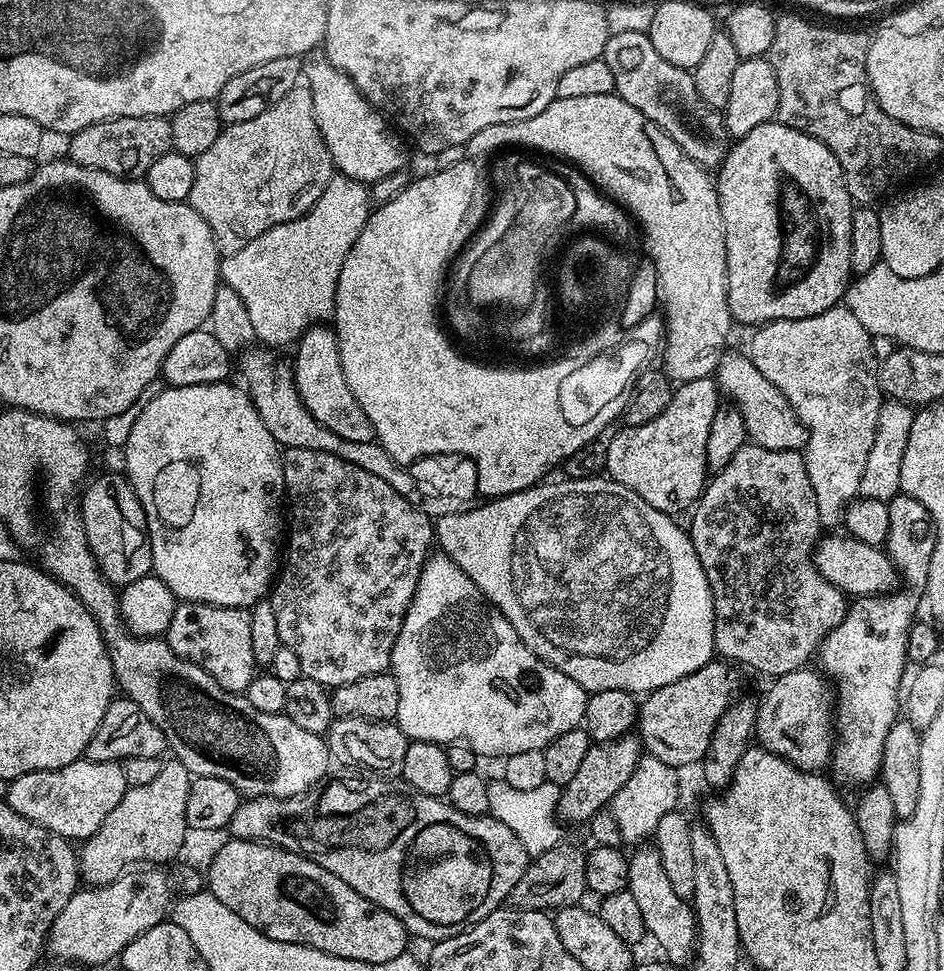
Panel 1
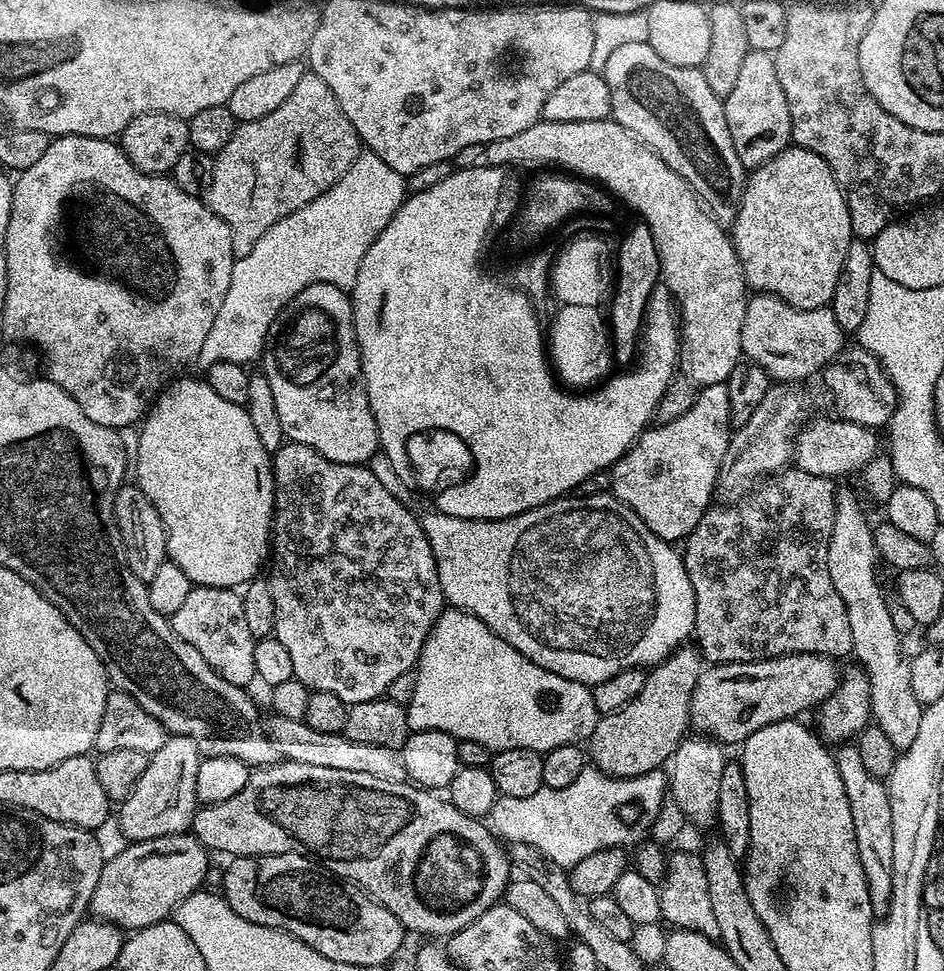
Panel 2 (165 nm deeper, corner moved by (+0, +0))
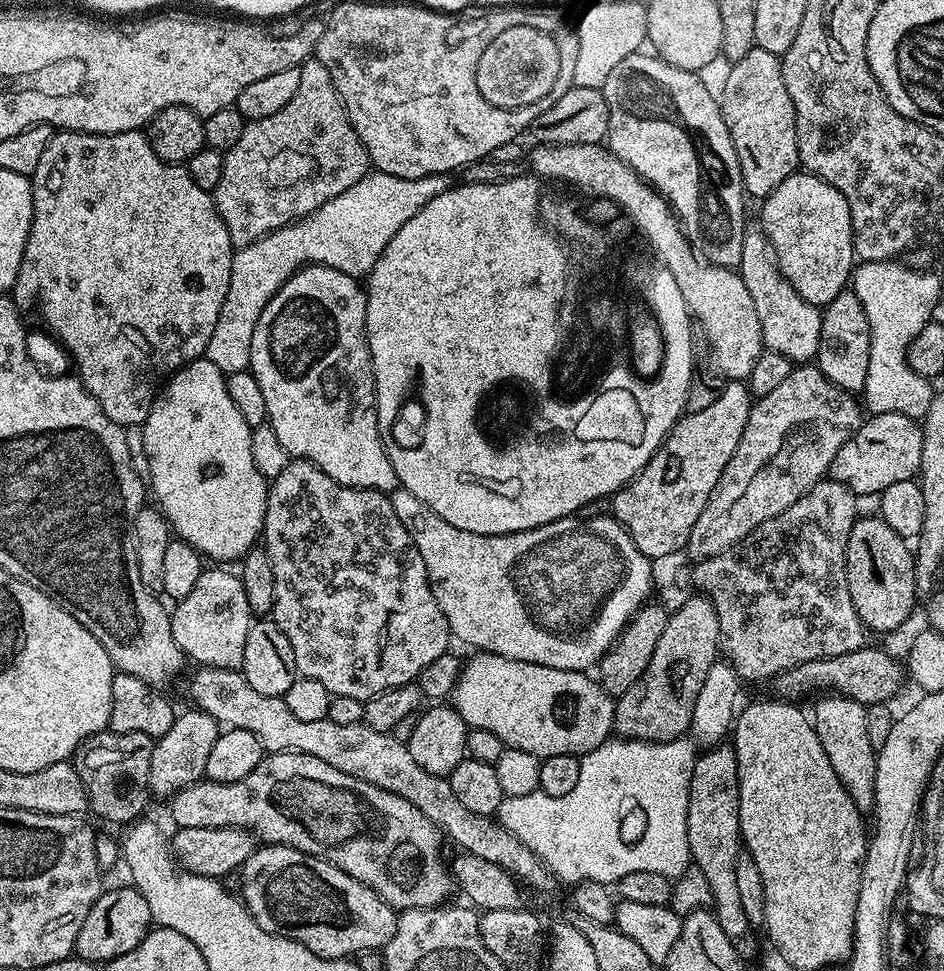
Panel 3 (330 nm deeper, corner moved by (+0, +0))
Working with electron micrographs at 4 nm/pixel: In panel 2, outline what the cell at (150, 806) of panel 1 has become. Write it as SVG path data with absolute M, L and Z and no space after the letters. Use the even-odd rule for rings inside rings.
M169 735L162 750L148 757L142 778L130 790L130 794L119 805L120 832L125 841L149 840L163 836L179 836L187 833L198 807L194 782L198 779L201 754L194 738Z

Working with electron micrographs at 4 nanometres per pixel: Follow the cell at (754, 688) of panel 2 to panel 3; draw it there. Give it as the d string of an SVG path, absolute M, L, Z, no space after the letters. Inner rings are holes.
M865 646L854 650L850 654L842 654L841 656L827 656L821 660L811 660L810 662L802 662L798 666L793 668L787 668L785 672L781 672L779 676L775 677L774 685L776 684L775 695L783 698L789 702L799 701L799 696L807 694L811 688L820 688L823 684L829 684L829 689L835 690L841 696L849 696L854 702L858 702L862 705L870 704L888 704L891 701L891 696L896 696L900 692L900 687L903 686L905 680L906 684L906 672L900 664L891 656L888 652L883 652L880 648L871 648L871 646Z

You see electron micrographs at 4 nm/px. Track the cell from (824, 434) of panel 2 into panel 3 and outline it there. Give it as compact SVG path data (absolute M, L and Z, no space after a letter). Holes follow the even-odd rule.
M878 412L869 415L866 422L861 423L858 431L844 443L842 450L834 454L834 462L828 467L827 475L840 484L846 485L851 492L856 493L857 497L864 498L872 495L875 497L884 492L886 486L894 486L894 482L913 479L919 473L923 449L924 430L917 421L897 412Z

